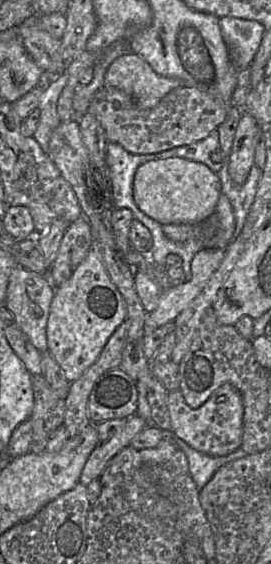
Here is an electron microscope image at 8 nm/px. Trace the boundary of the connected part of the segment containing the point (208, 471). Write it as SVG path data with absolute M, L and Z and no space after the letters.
M162 429L162 431L163 437L175 437L175 442L185 452L188 459L190 474L199 491L221 466L247 455L241 448L225 456L207 455L189 446L183 439L177 437L172 430Z

